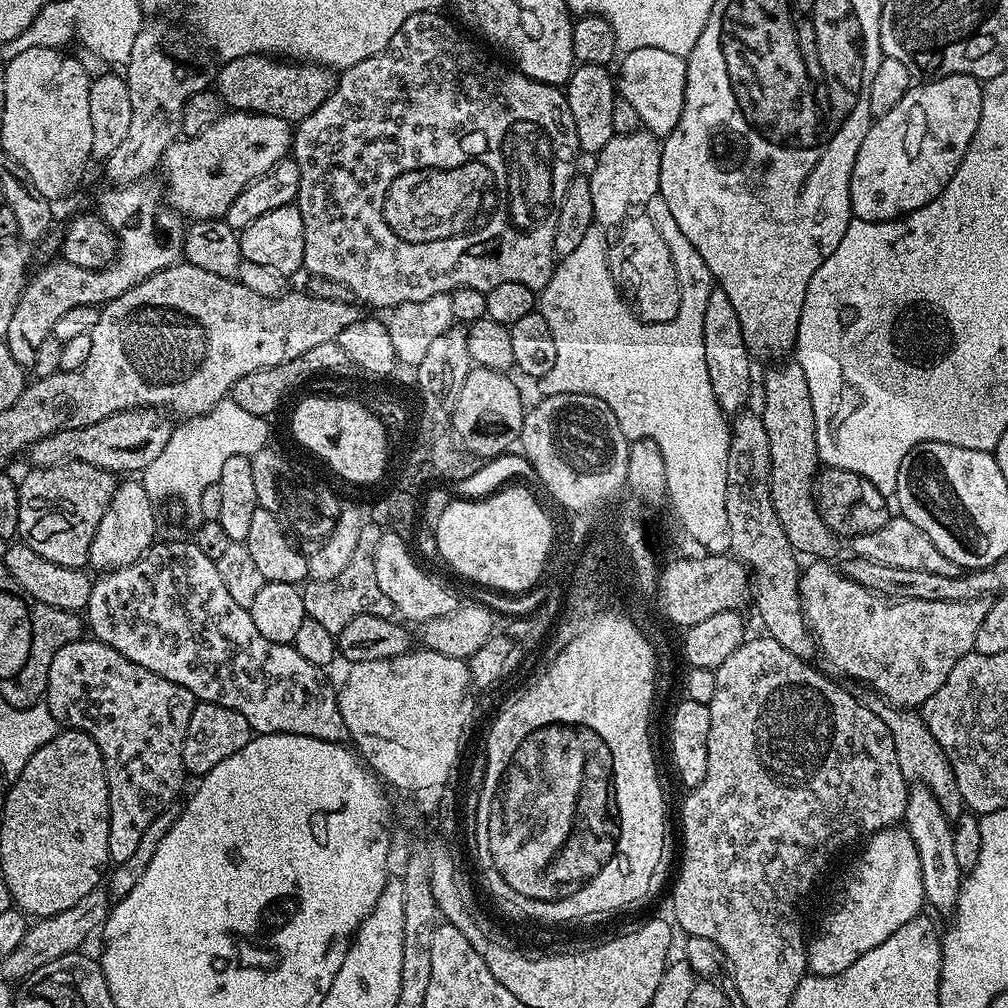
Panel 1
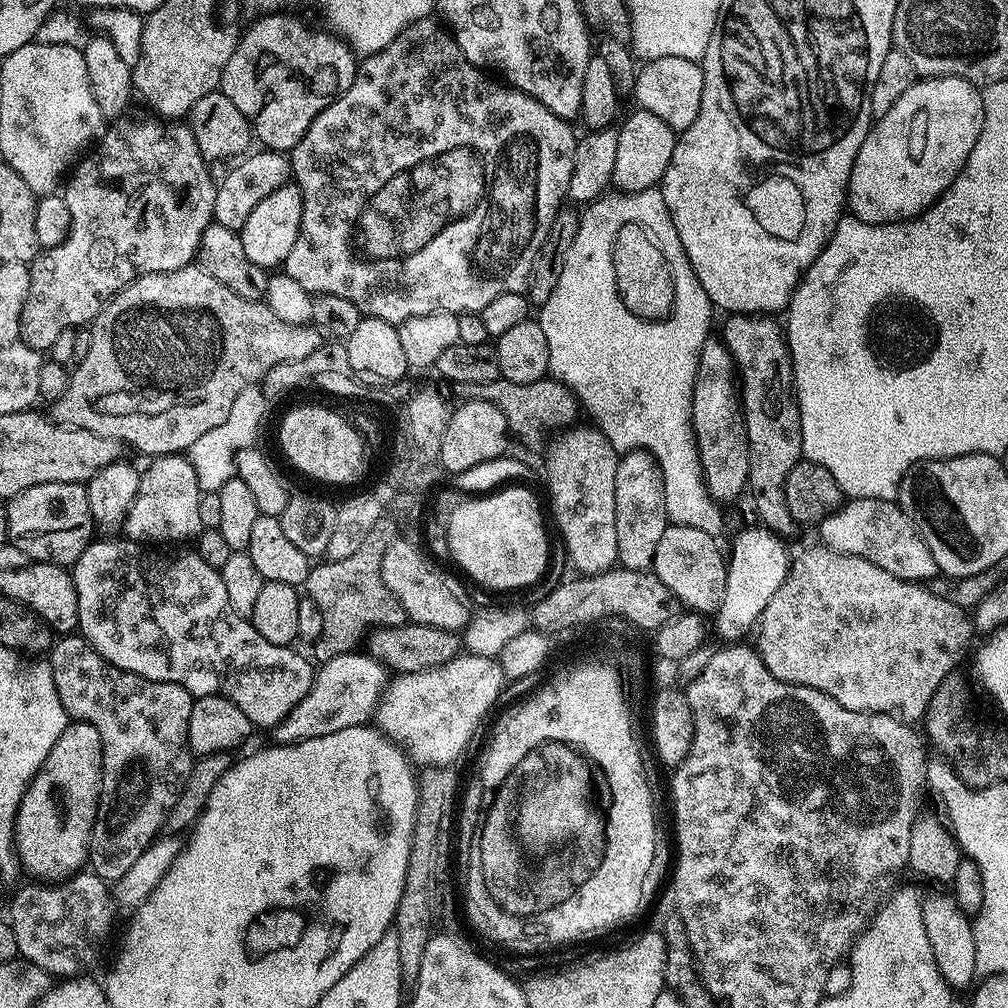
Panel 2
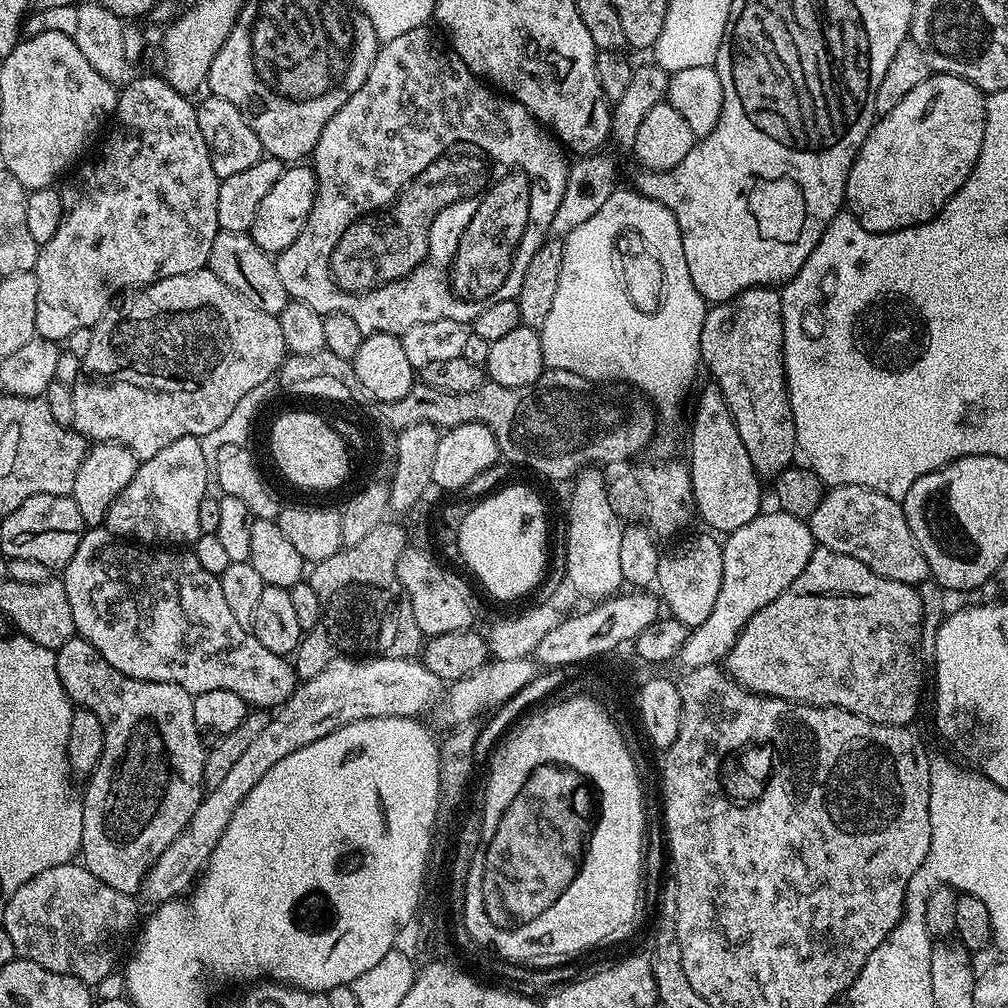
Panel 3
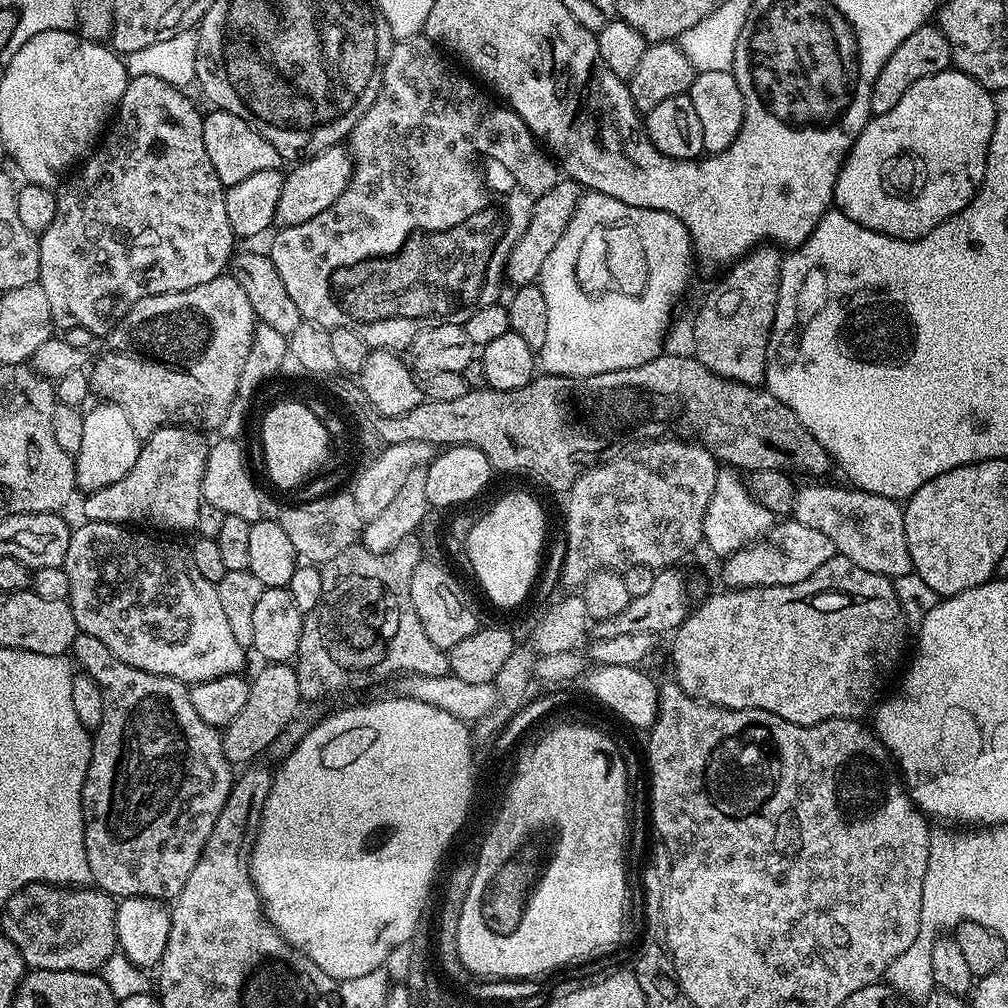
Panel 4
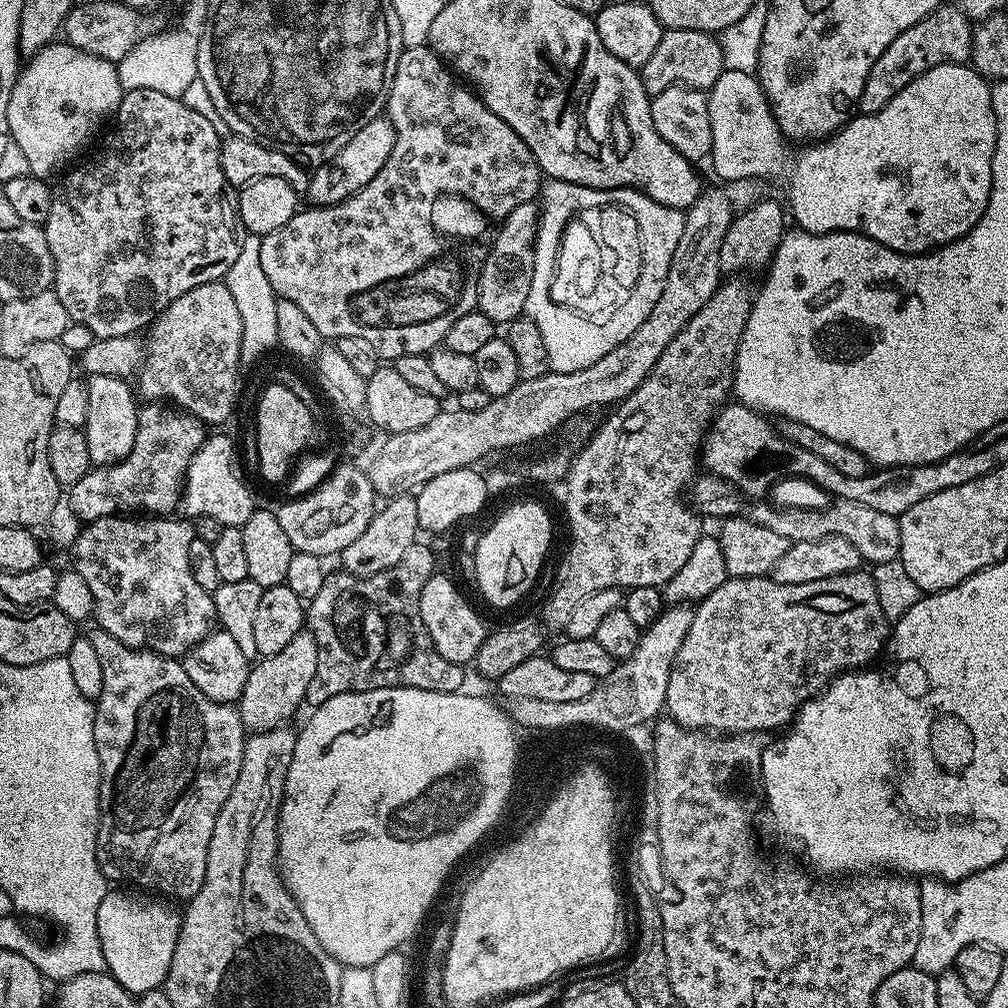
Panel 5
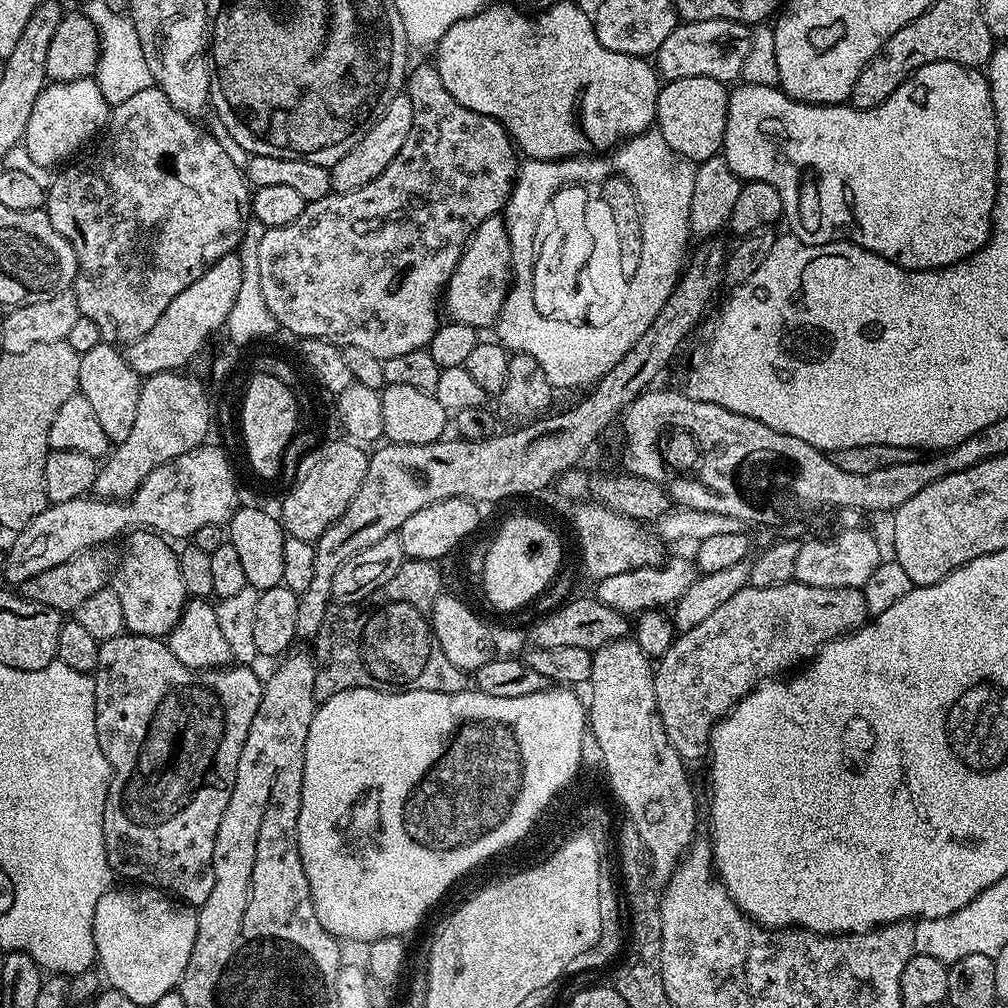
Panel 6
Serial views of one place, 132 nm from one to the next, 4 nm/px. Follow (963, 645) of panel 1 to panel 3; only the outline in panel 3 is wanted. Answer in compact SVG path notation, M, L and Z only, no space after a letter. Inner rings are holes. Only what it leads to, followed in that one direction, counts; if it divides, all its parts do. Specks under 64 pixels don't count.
M817 547L810 562L806 562L806 570L794 578L794 582L778 598L766 606L762 606L750 622L740 632L738 642L732 648L726 661L727 671L736 683L748 689L749 692L759 692L762 696L773 696L783 700L793 700L796 704L813 704L819 708L844 708L847 712L858 714L870 722L879 724L911 725L916 711L920 708L920 660L916 657L916 643L920 640L920 623L926 618L925 608L920 601L917 589L911 584L894 582L890 578L882 578L870 570L858 558L850 558L846 554L838 554L829 548Z

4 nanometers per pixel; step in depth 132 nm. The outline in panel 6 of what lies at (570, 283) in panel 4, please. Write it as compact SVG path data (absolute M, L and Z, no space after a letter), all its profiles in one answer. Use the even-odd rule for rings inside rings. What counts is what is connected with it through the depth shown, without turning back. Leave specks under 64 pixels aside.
M649 130L643 132L638 138L640 144L640 174L638 181L636 176L624 164L616 164L615 160L610 154L585 154L567 160L530 160L525 159L519 165L516 173L516 182L512 185L512 195L508 197L508 203L504 206L502 213L505 224L508 225L508 240L512 244L512 279L508 290L508 297L502 306L500 316L494 325L495 339L503 344L508 349L509 353L515 354L517 352L525 352L530 354L530 358L534 358L534 362L538 362L538 366L542 366L542 370L546 374L546 378L552 383L553 389L560 390L560 388L580 388L583 384L587 386L595 385L596 381L601 380L604 375L612 367L614 367L624 355L631 350L634 342L638 342L638 338L642 338L642 334L646 334L646 330L654 322L658 309L663 306L664 302L670 298L670 294L676 289L676 284L680 280L680 273L686 264L686 257L690 252L690 244L688 248L688 240L690 241L690 198L694 198L694 178L696 177L696 169L693 161L685 160L684 157L678 156L670 146L666 146L666 138L662 138L662 134L658 130ZM612 180L617 183L625 184L629 192L632 192L632 199L634 206L640 206L640 261L638 262L638 270L634 270L630 286L626 290L626 298L624 305L618 310L618 314L614 314L610 318L610 322L602 322L602 326L594 326L593 324L567 324L561 320L551 320L544 316L544 300L540 300L538 307L534 306L534 298L532 296L544 296L544 264L548 264L548 272L552 272L552 256L556 256L556 252L552 252L552 244L556 244L556 236L551 236L552 228L557 228L558 215L558 196L568 198L577 196L579 199L596 204L596 200L600 200L600 192L604 192L604 184L609 184Z

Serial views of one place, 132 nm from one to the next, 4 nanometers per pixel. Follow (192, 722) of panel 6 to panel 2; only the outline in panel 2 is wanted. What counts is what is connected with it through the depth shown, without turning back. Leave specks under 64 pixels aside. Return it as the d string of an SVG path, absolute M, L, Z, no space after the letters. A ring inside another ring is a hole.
M79 634L61 635L53 643L46 663L52 667L58 698L62 698L69 717L94 726L102 738L100 805L88 843L88 864L101 879L115 882L161 835L174 802L178 802L178 794L182 794L182 786L186 786L186 778L190 778L194 756L188 746L188 723L194 697L182 684L147 680L106 662Z

